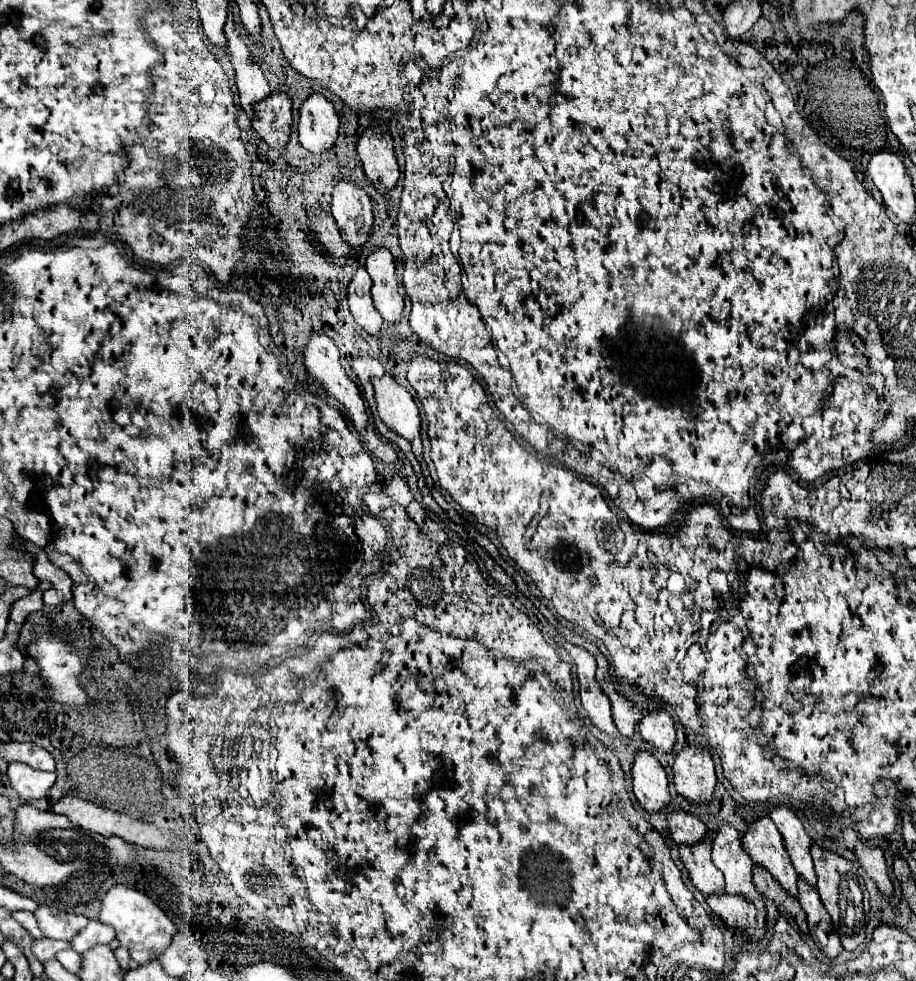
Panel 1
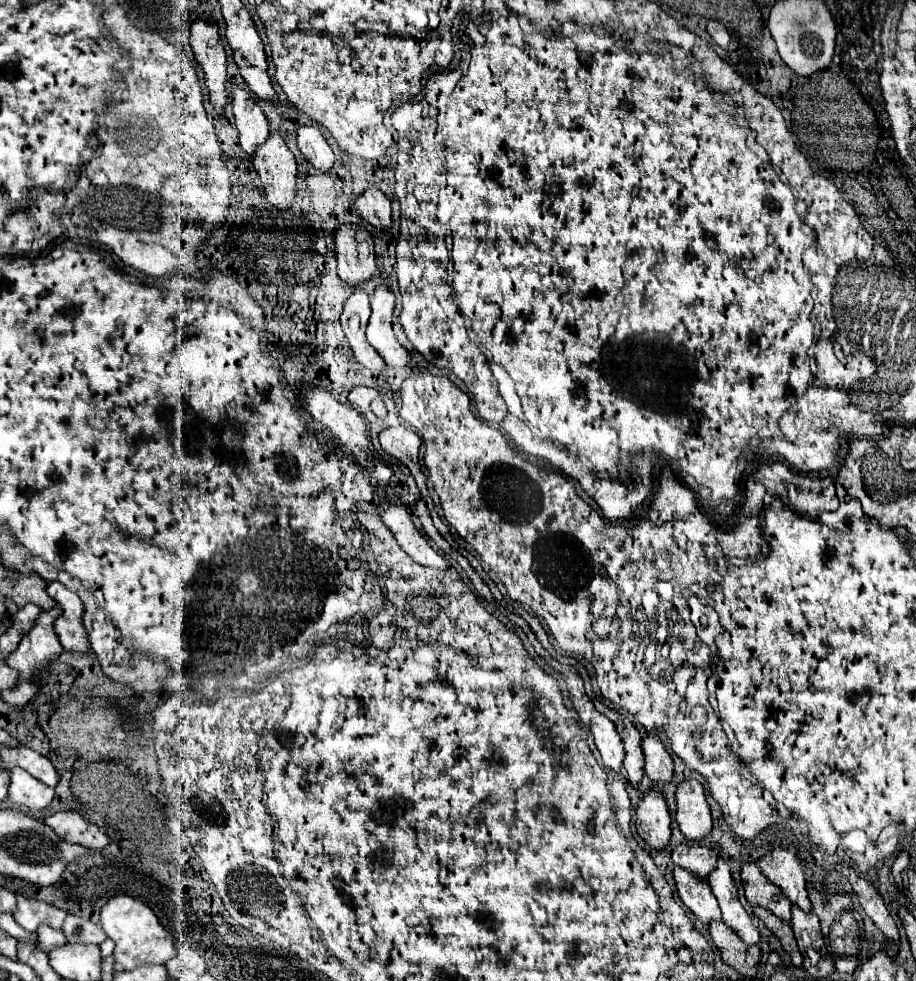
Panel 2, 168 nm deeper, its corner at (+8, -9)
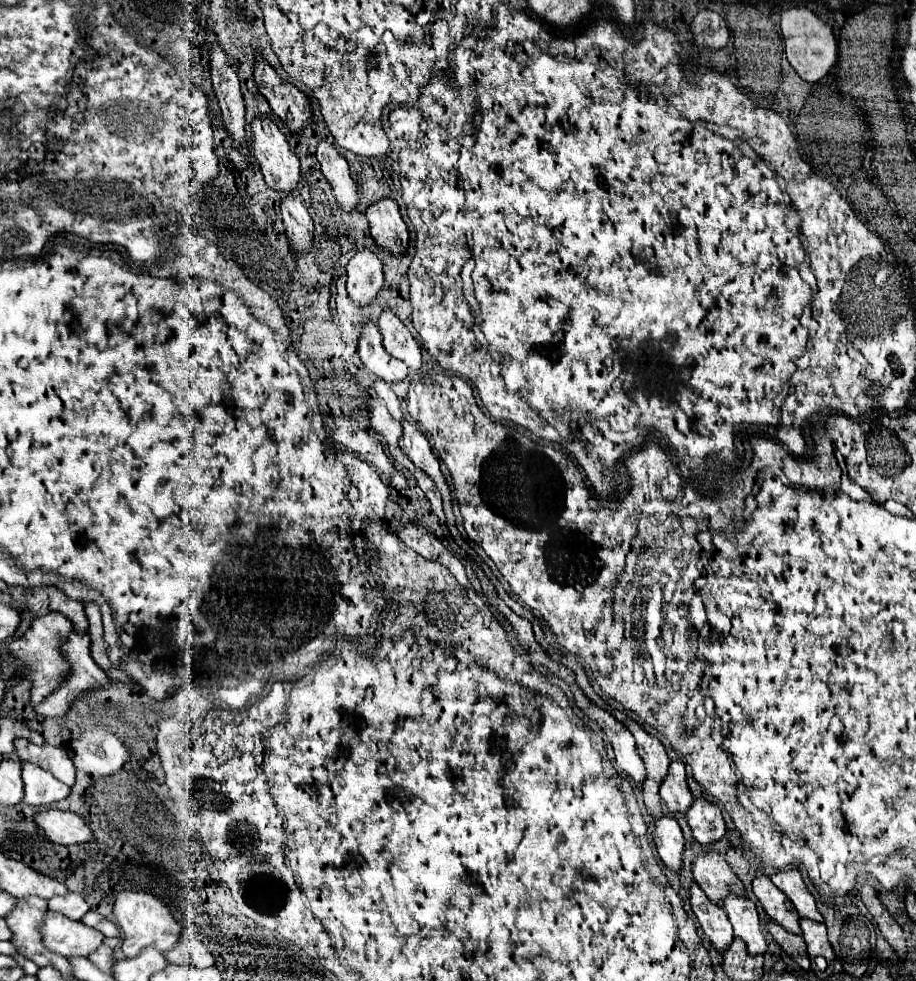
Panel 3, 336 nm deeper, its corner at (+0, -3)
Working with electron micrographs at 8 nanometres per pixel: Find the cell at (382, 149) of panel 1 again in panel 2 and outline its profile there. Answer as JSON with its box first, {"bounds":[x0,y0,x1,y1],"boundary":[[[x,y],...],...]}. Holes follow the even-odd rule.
{"bounds":[354,187,390,229],"boundary":[[[368,187],[354,203],[356,211],[366,219],[370,225],[376,229],[388,229],[390,227],[390,199],[378,189],[378,187]]]}

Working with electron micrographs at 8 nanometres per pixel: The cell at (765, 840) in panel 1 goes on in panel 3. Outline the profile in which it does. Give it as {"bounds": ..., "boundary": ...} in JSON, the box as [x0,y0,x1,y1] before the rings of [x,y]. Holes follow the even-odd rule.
{"bounds":[752,877,802,935],"boundary":[[[758,877],[752,883],[752,887],[754,887],[754,895],[758,897],[758,901],[762,903],[764,911],[772,921],[776,921],[794,935],[802,935],[800,917],[798,913],[794,913],[794,905],[790,905],[788,897],[768,877]]]}

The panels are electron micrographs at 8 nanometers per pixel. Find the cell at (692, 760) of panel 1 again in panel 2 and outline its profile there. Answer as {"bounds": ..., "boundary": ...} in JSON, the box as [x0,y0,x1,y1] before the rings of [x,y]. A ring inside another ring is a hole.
{"bounds":[676,779,712,841],"boundary":[[[686,779],[676,787],[676,821],[686,839],[696,841],[710,833],[712,817],[706,801],[704,785],[696,779]]]}

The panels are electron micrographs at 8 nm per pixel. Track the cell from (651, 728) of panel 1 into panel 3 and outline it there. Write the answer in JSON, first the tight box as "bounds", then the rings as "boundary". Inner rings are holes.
{"bounds":[660,761,694,815],"boundary":[[[680,761],[670,763],[668,775],[666,775],[664,783],[660,785],[660,797],[662,797],[662,803],[666,805],[666,809],[670,811],[670,815],[686,813],[690,809],[690,805],[694,803],[694,797],[686,785],[684,763],[680,763]]]}

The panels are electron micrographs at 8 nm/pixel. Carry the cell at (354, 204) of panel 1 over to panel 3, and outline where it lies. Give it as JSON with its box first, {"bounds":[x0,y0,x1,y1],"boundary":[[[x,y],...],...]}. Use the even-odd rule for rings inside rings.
{"bounds":[346,247,384,307],"boundary":[[[368,247],[360,249],[346,267],[348,273],[348,295],[358,307],[366,307],[374,301],[380,287],[384,285],[382,261]]]}

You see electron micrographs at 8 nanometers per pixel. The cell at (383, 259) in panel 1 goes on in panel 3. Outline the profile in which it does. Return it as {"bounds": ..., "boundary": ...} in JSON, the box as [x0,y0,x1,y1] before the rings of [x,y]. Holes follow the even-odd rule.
{"bounds":[378,309,420,371],"boundary":[[[386,309],[378,319],[380,333],[384,337],[384,349],[402,363],[408,365],[410,371],[420,371],[420,345],[412,337],[412,333],[406,329],[406,325],[390,311]]]}

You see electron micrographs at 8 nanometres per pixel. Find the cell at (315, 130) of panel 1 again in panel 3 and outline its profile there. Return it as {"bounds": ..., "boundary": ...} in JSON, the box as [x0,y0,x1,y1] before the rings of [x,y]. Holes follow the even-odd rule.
{"bounds":[316,141,360,213],"boundary":[[[320,141],[318,149],[316,149],[316,159],[320,161],[322,175],[326,177],[326,181],[332,187],[336,203],[342,207],[342,211],[352,213],[356,209],[356,205],[360,203],[360,195],[358,195],[356,181],[350,175],[348,161],[328,141]]]}

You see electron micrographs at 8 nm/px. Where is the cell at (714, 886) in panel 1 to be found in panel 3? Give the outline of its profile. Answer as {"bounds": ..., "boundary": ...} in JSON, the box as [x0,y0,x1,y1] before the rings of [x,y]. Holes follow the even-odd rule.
{"bounds":[690,885,734,953],"boundary":[[[692,885],[690,889],[690,905],[694,915],[698,917],[698,923],[706,935],[706,939],[712,943],[712,947],[718,953],[724,953],[734,935],[732,935],[732,925],[726,917],[726,911],[722,909],[722,905],[714,905],[706,893],[702,893],[702,889],[698,889],[698,885]]]}

